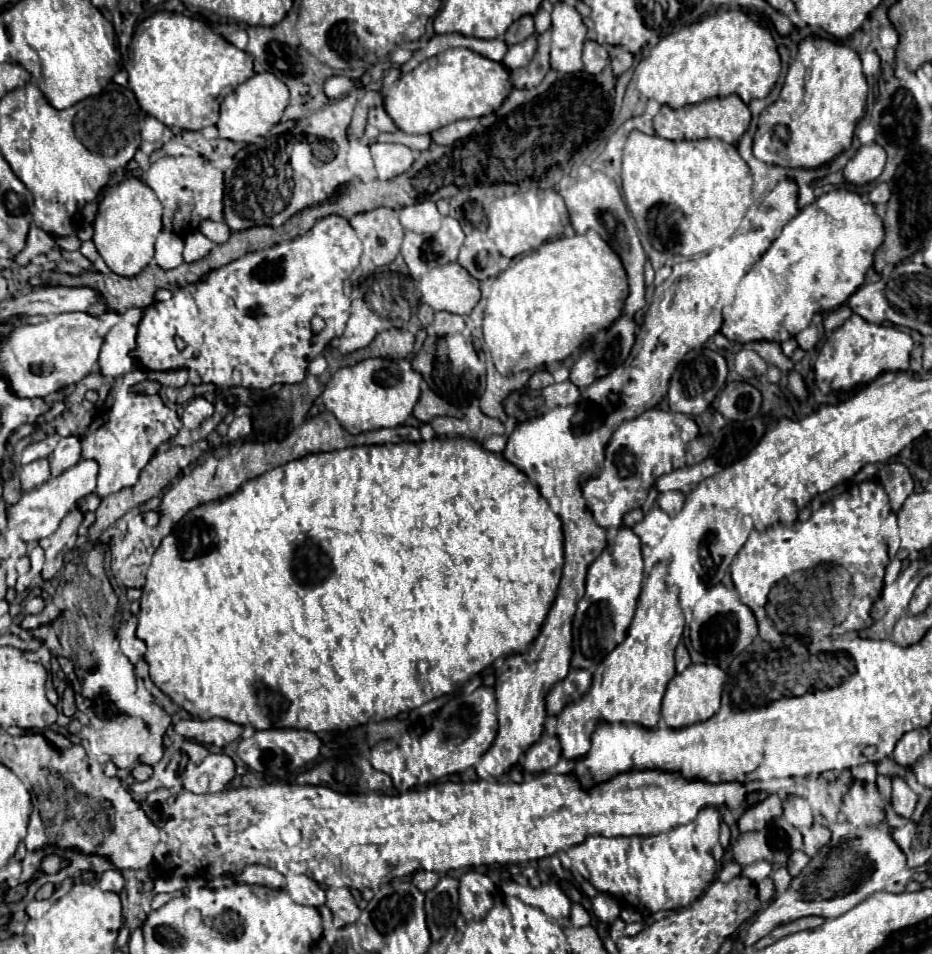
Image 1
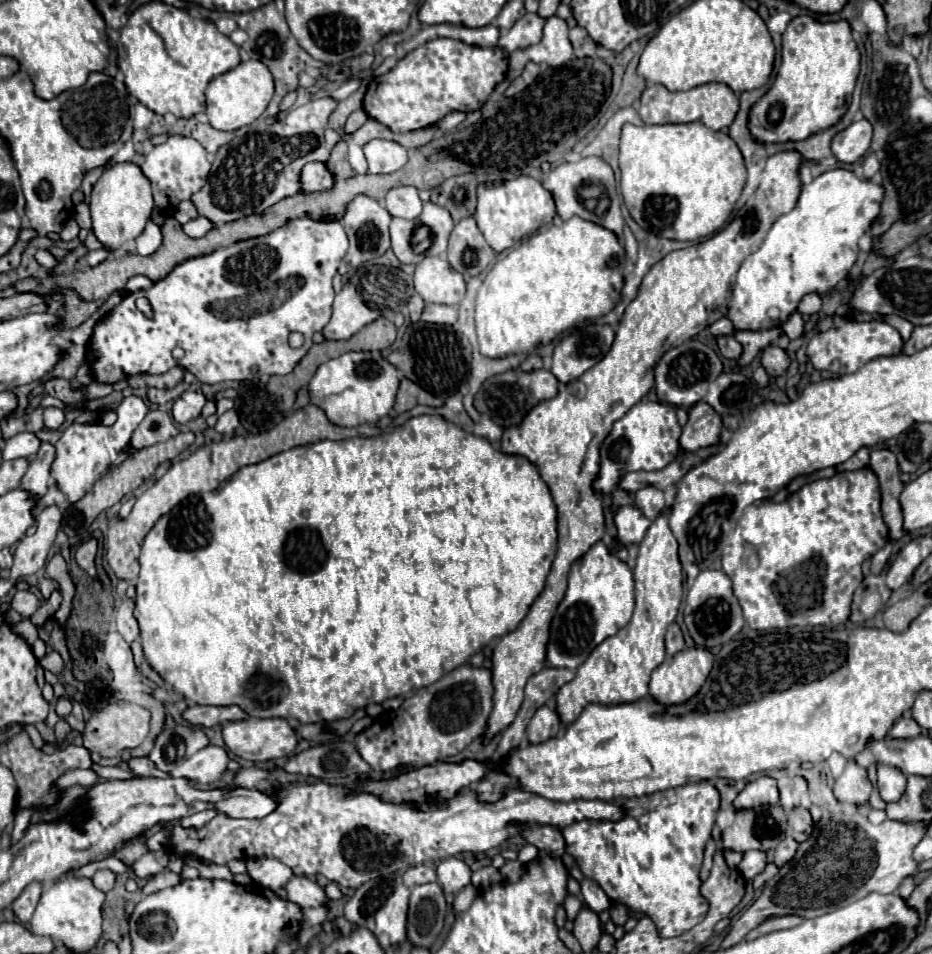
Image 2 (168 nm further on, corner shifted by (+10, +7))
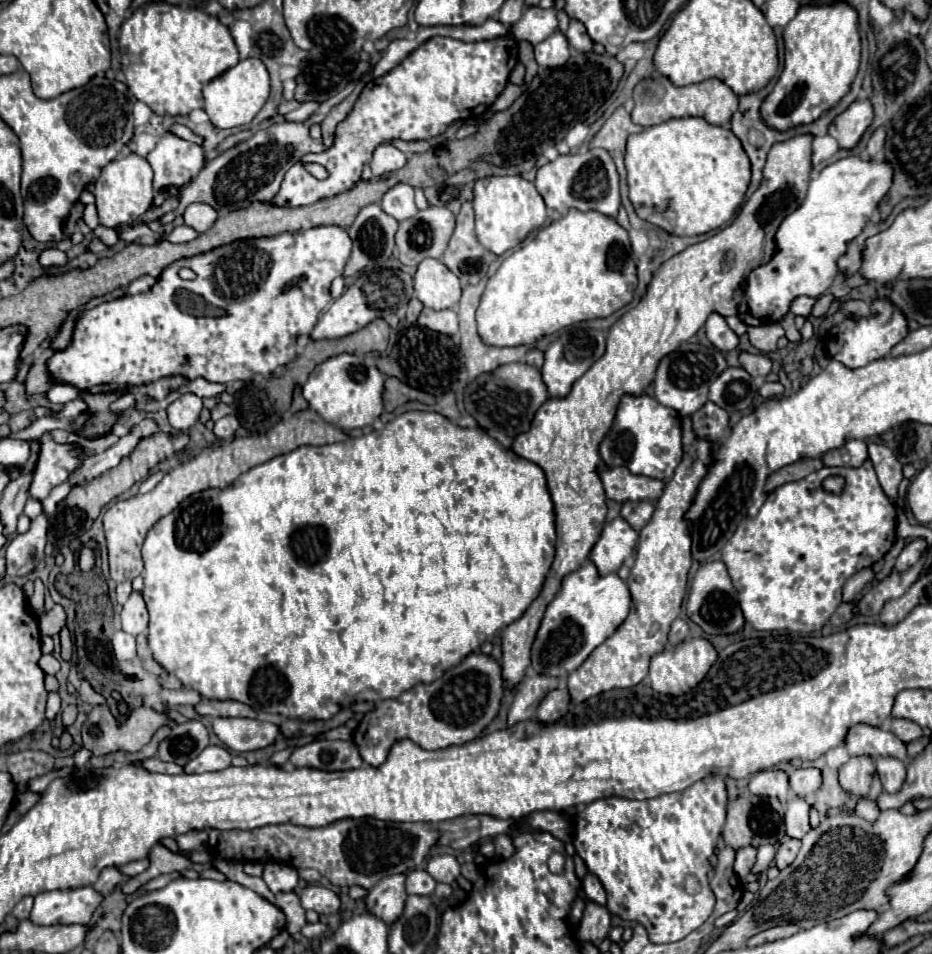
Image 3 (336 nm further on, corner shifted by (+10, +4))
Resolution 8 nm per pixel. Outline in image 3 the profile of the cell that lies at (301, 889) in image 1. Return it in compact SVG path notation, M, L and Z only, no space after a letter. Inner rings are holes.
M321 885L303 887L299 893L299 899L303 909L313 909L319 915L333 915L339 911L339 905L341 905L339 897L331 889Z

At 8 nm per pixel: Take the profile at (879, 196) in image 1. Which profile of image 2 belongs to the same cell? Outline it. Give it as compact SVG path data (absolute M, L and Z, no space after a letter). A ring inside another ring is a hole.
M869 152L869 154L863 158L863 176L865 176L865 178L873 178L877 172L879 172L877 152Z

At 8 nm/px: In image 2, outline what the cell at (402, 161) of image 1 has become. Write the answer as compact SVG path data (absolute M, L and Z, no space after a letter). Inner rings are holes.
M371 140L363 150L371 174L391 174L407 162L407 150L391 140Z

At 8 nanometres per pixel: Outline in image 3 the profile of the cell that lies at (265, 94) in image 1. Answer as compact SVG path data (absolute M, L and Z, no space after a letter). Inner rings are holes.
M259 59L239 61L235 67L227 69L225 73L221 73L217 79L209 81L203 87L205 113L209 115L211 123L219 129L233 129L233 127L247 125L265 105L269 91L271 91L271 83L269 83L267 67Z

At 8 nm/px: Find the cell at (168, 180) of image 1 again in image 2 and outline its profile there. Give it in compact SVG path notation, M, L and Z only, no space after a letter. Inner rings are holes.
M173 134L165 144L153 146L153 150L145 156L141 170L153 184L155 204L163 210L175 210L181 200L189 200L193 192L203 188L209 174L209 160L205 148L197 140Z

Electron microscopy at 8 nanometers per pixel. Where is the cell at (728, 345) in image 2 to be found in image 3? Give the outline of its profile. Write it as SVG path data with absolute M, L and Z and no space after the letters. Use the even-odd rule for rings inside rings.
M711 315L705 323L707 329L707 339L719 349L719 351L733 351L739 343L739 337L729 329L723 317Z

